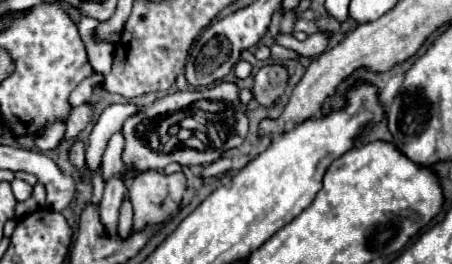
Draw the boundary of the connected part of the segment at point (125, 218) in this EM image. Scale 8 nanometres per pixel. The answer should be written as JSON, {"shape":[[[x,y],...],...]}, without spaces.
{"shape":[[[128,199],[122,201],[120,207],[120,221],[118,221],[118,235],[120,237],[128,237],[132,231],[132,205]]]}

